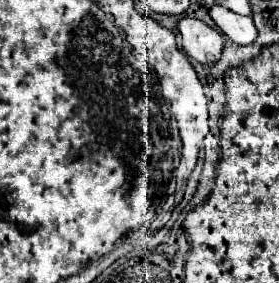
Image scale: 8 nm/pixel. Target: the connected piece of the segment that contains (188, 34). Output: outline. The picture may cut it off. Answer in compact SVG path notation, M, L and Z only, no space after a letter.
M185 17L179 21L179 33L185 55L199 61L203 67L211 67L219 61L221 49L225 45L225 39L219 31L205 25L203 21Z

